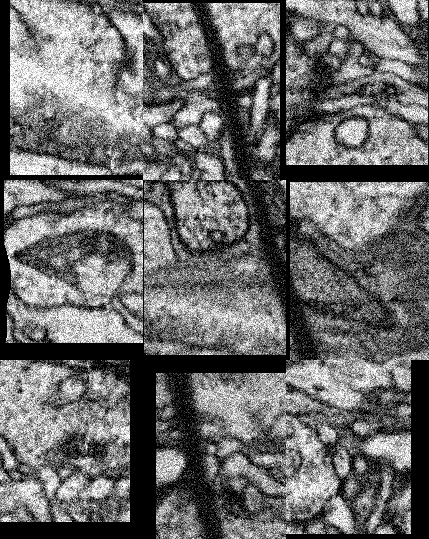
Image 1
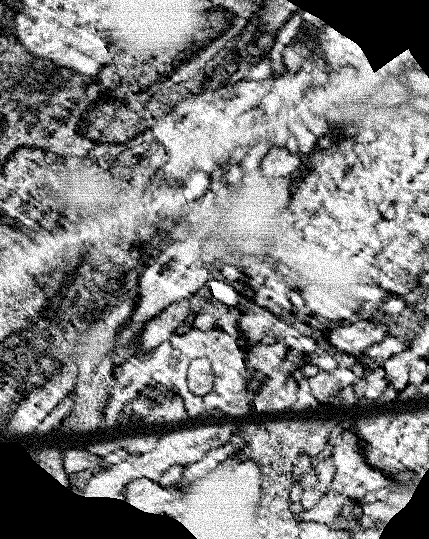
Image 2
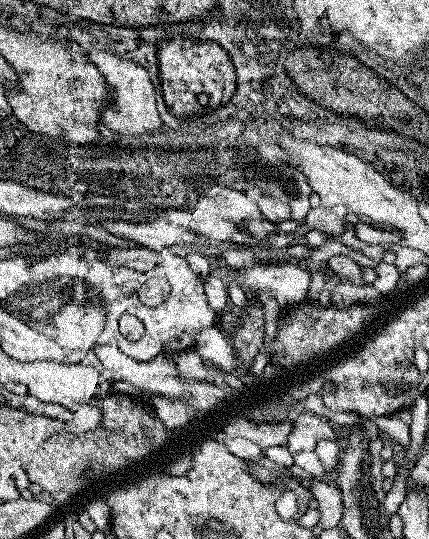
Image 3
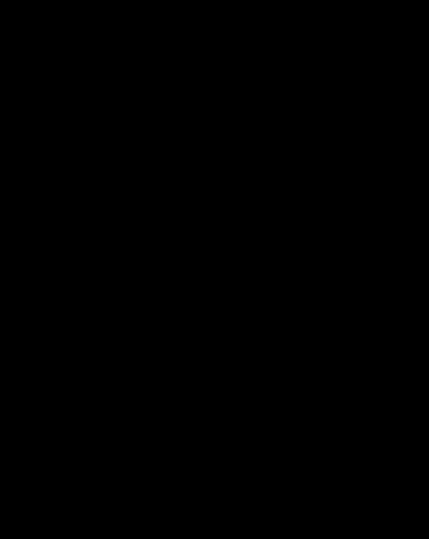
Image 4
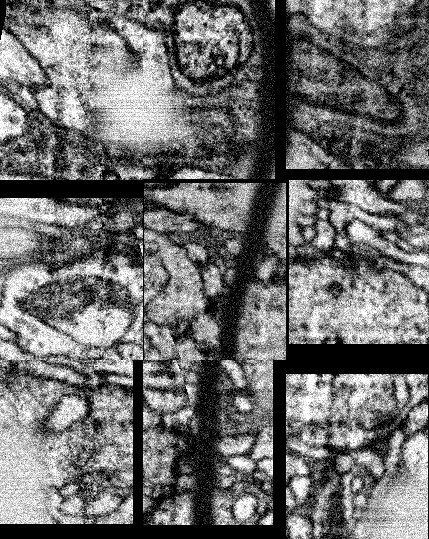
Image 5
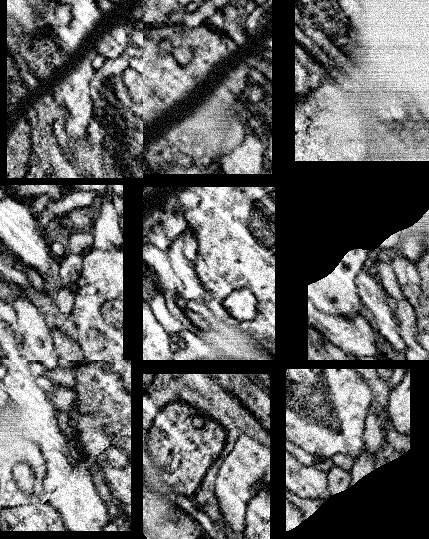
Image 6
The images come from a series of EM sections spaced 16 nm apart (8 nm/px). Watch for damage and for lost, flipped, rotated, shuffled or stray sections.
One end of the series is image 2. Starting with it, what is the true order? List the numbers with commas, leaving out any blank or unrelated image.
2, 5, 3, 1, 6

